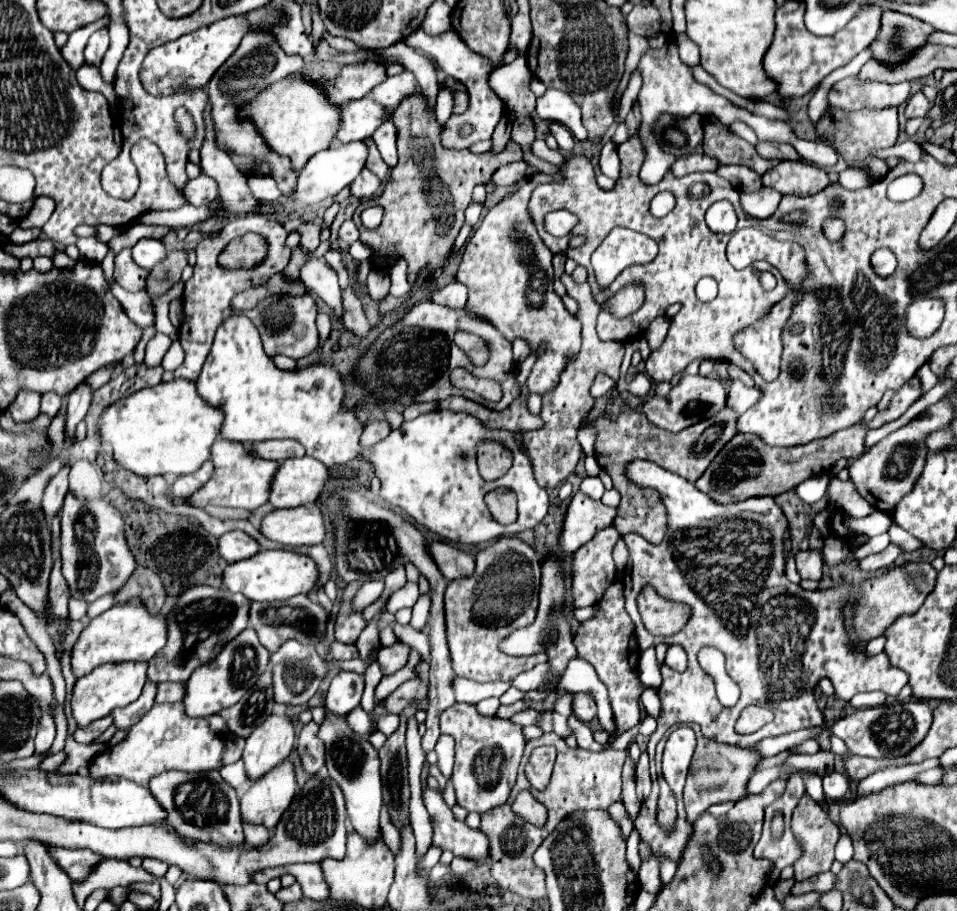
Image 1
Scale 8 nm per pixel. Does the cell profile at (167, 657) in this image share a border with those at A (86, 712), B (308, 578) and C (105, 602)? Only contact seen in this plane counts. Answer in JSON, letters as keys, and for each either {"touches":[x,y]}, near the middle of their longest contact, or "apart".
{"A":{"touches":[146,671]},"B":{"touches":[237,593]},"C":"apart"}

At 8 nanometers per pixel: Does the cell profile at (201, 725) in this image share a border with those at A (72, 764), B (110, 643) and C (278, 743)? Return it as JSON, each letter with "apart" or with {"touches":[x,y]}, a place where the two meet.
{"A":{"touches":[96,755]},"B":"apart","C":"apart"}

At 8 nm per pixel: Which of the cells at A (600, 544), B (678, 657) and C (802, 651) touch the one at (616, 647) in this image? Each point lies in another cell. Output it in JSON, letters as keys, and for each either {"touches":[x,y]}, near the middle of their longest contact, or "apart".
{"A":{"touches":[606,589]},"B":"apart","C":{"touches":[635,635]}}

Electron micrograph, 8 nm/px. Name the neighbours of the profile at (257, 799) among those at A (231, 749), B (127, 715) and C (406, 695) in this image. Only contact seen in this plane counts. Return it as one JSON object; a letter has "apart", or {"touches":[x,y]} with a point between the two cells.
{"A":"apart","B":"apart","C":"apart"}

